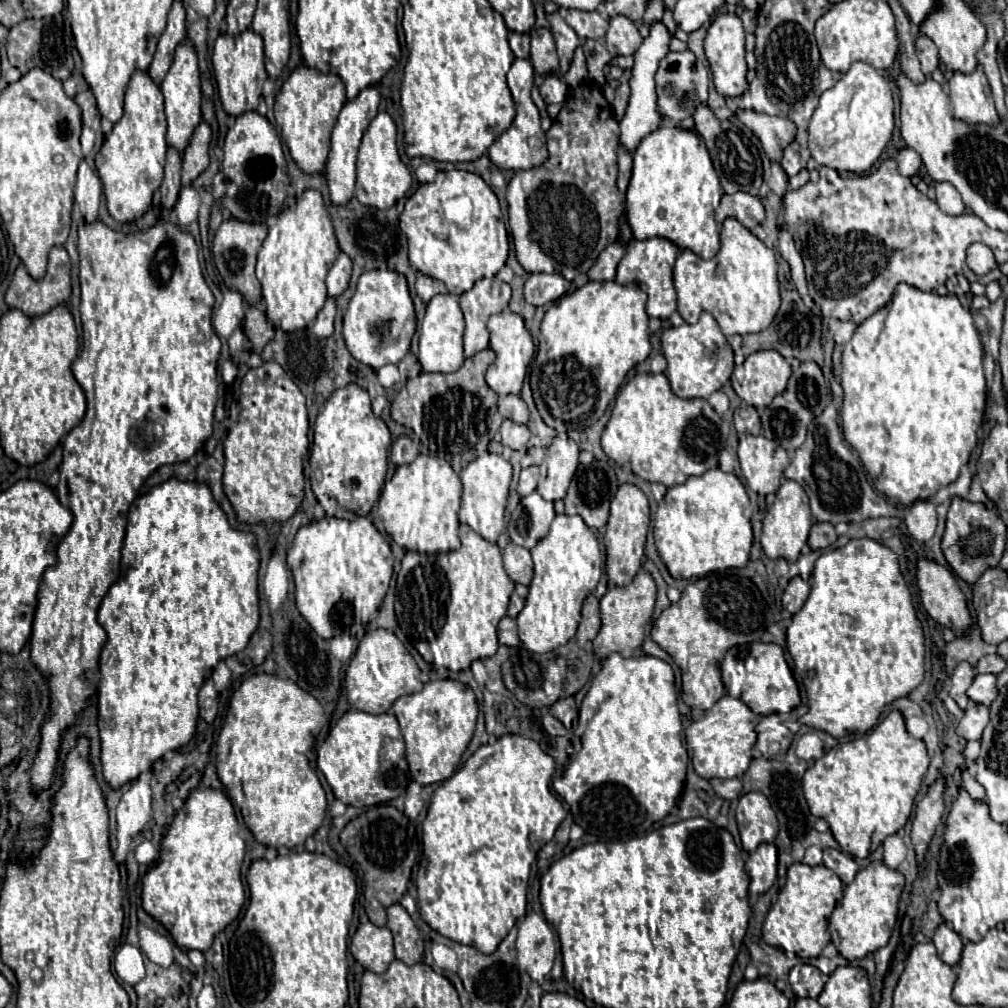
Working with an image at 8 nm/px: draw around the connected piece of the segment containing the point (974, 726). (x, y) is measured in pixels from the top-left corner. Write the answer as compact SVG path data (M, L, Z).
M968 702L968 708L964 710L962 720L958 722L956 734L966 738L966 740L980 740L984 728L988 726L988 706Z

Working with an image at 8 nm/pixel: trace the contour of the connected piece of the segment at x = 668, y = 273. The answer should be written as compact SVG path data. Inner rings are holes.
M650 238L650 240L632 240L626 248L624 258L618 264L616 282L622 286L636 284L648 294L648 316L666 320L676 310L676 290L672 284L672 268L678 256L678 246L674 246L666 238Z

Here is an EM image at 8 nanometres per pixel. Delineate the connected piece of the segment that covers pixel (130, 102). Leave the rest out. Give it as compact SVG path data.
M146 72L134 74L124 98L124 116L114 124L112 134L96 154L96 168L104 184L104 196L110 216L116 222L132 222L142 218L150 206L152 196L160 188L166 162L166 116L164 98L158 86L150 82Z

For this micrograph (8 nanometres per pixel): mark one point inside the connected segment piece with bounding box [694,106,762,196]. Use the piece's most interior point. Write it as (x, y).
(736, 160)

